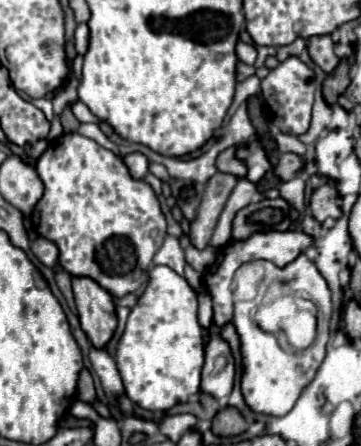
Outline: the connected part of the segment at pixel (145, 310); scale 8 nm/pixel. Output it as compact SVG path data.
M154 266L150 270L150 282L144 294L138 298L138 304L130 310L126 330L118 342L116 364L124 380L126 396L140 408L150 412L166 412L176 404L188 402L200 390L198 384L202 374L202 360L204 360L204 340L202 340L202 328L198 324L196 292L174 270L166 266Z

